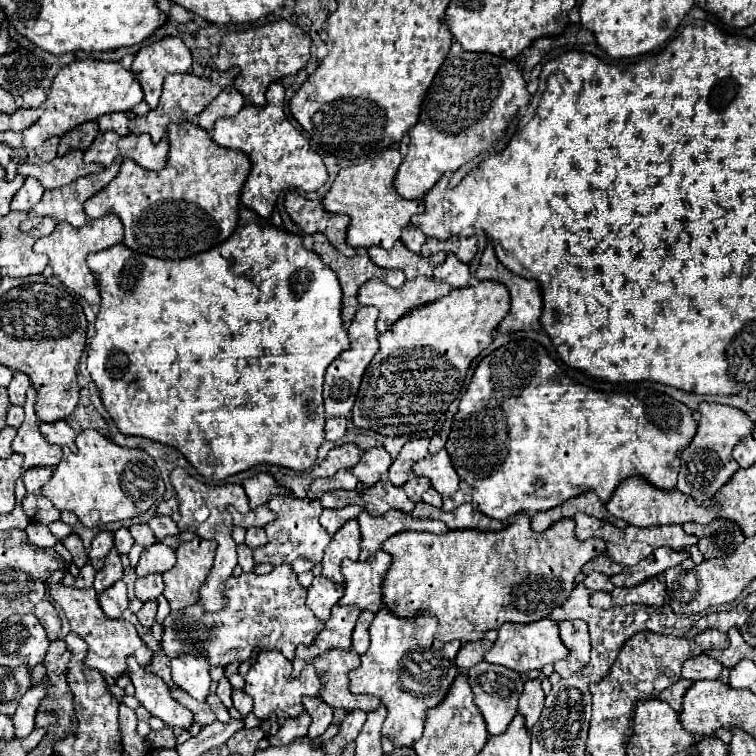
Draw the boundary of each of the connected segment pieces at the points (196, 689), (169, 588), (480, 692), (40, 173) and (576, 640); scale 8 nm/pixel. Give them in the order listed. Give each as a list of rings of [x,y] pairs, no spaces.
[[[181,654],[171,660],[171,676],[173,682],[195,696],[197,700],[205,700],[211,686],[211,674],[209,674],[209,660],[207,656],[191,656]]]
[[[199,536],[177,546],[177,564],[171,570],[163,572],[163,596],[169,600],[171,610],[183,610],[197,602],[199,586],[209,574],[215,548],[217,544],[213,544],[213,540]]]
[[[479,662],[477,666],[467,670],[469,674],[469,684],[473,688],[475,694],[475,702],[487,722],[487,730],[491,736],[495,734],[503,734],[509,726],[509,722],[513,720],[513,716],[517,714],[517,700],[523,692],[523,680],[519,676],[519,672],[509,670],[505,666],[497,666],[497,664],[489,664],[489,662]]]
[[[69,150],[65,156],[57,156],[47,164],[19,164],[17,172],[23,176],[37,178],[47,190],[71,184],[73,180],[87,176],[89,172],[101,170],[101,164],[85,164],[81,150]]]
[[[583,620],[561,622],[561,640],[569,648],[569,656],[555,662],[555,672],[561,678],[569,678],[583,668],[589,660],[589,632]]]

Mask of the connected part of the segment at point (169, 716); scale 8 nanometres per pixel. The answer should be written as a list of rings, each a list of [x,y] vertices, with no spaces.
[[[139,668],[137,672],[129,672],[129,676],[137,690],[135,698],[153,716],[161,718],[171,728],[189,728],[193,724],[193,714],[171,698],[167,684],[157,674]]]

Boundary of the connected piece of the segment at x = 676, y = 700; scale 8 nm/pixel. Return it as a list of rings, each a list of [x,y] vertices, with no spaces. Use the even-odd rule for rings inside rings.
[[[679,680],[677,684],[673,684],[673,686],[669,686],[667,690],[663,690],[657,698],[663,700],[663,702],[667,702],[667,704],[671,704],[671,708],[673,708],[675,712],[681,712],[681,710],[683,710],[683,694],[687,692],[689,686],[691,686],[689,680]]]

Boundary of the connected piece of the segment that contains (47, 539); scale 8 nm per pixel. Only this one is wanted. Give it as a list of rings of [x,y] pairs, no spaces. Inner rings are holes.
[[[31,522],[29,526],[27,526],[27,536],[29,536],[29,542],[31,544],[37,544],[37,546],[47,546],[47,548],[51,548],[55,542],[57,542],[57,538],[47,530],[47,526],[43,526],[43,524],[37,524],[37,522]]]

